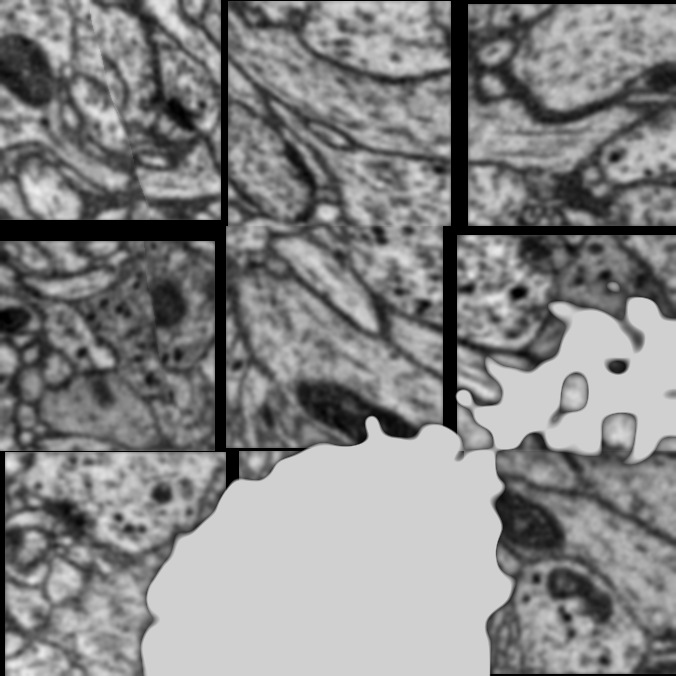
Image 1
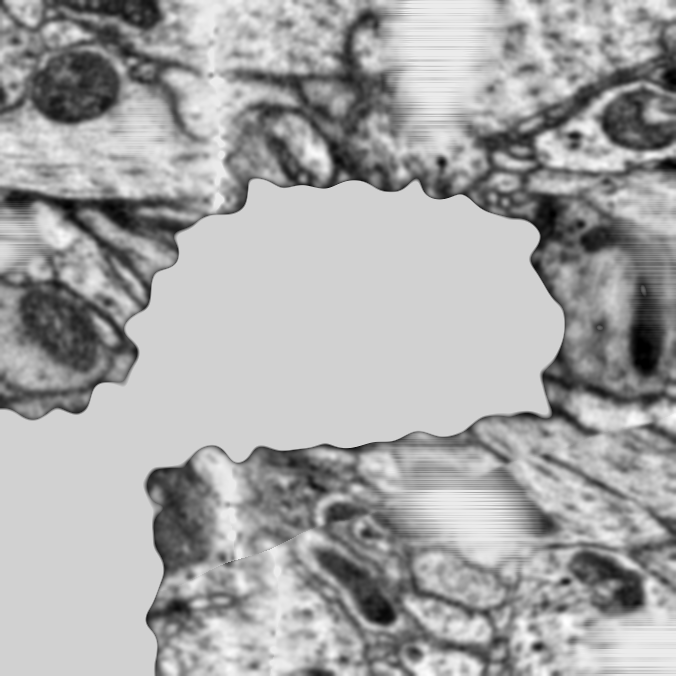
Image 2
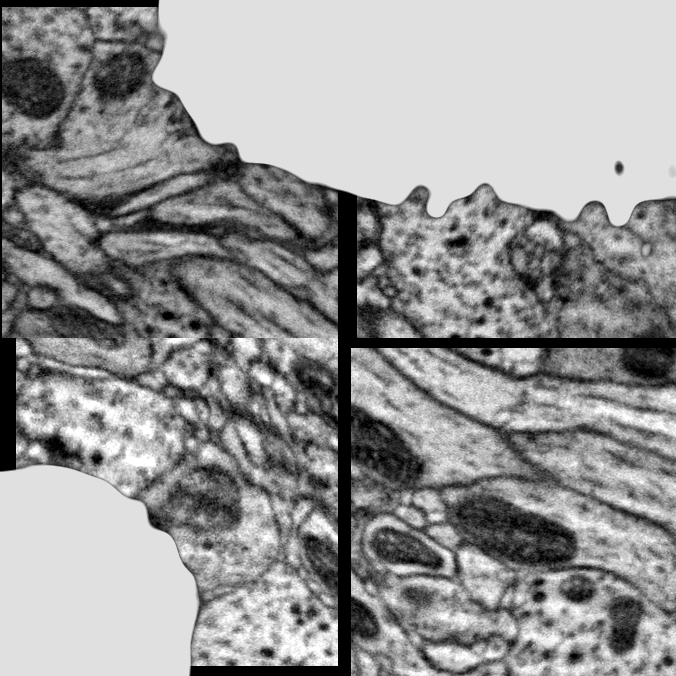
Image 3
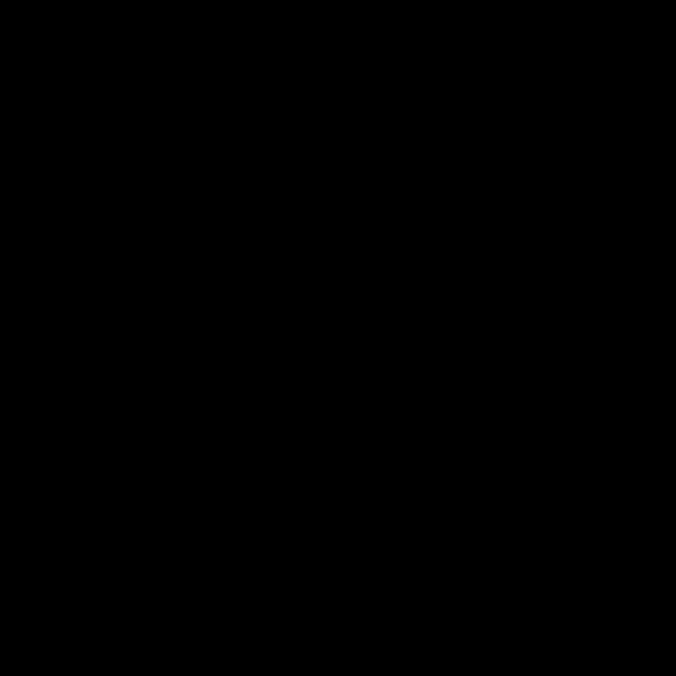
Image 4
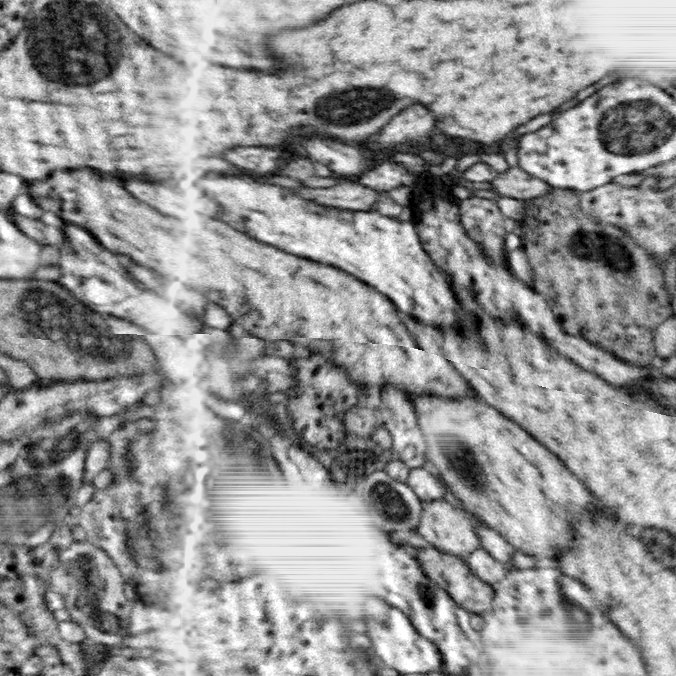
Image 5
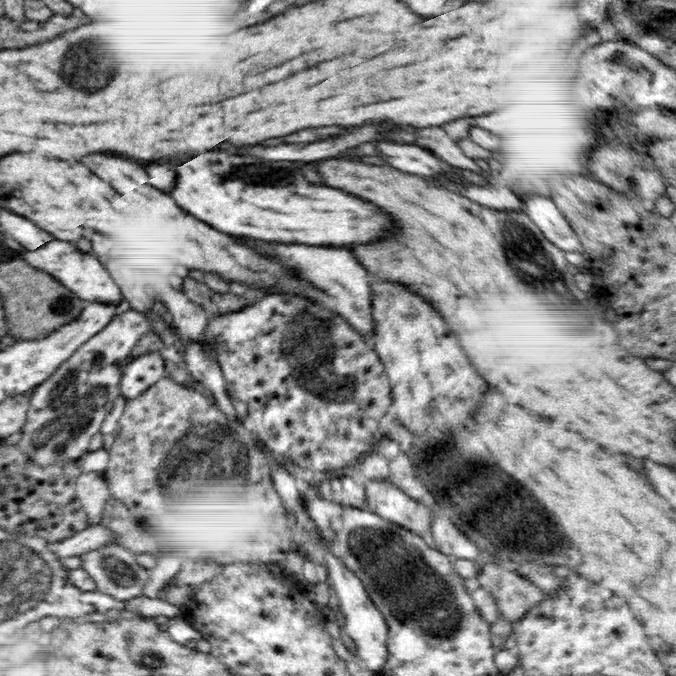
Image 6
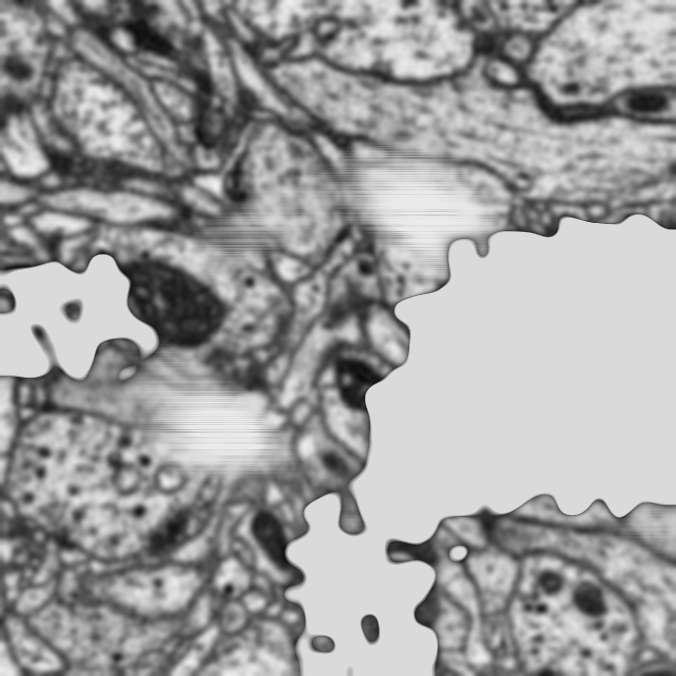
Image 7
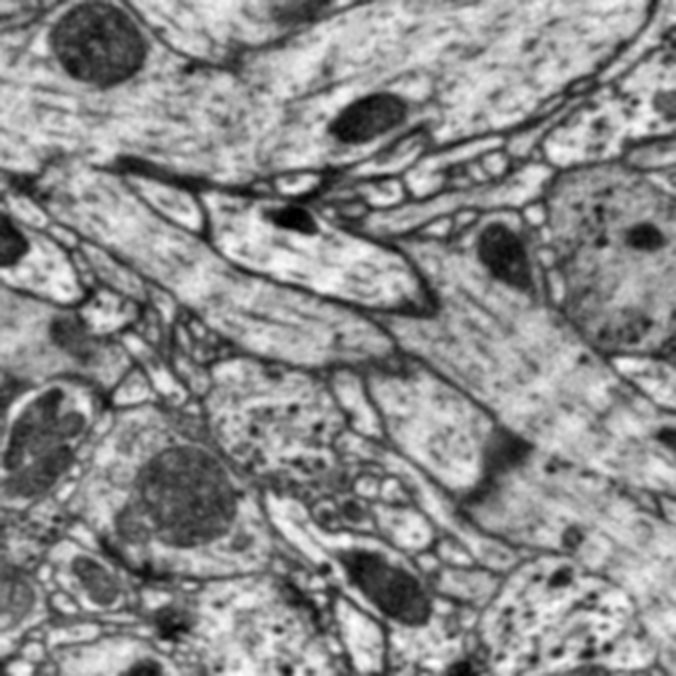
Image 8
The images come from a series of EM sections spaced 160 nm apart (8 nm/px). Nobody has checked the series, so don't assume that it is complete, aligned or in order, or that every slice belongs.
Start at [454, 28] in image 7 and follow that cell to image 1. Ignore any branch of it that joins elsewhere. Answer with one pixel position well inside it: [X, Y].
[365, 11]

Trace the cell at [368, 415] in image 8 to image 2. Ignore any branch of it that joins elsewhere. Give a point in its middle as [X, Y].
[380, 470]

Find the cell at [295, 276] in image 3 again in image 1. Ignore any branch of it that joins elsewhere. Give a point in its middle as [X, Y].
[319, 261]

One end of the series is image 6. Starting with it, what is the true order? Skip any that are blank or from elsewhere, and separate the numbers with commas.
6, 8, 5, 2, 3, 1, 7

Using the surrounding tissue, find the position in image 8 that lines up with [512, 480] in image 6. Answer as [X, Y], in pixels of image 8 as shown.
[496, 482]

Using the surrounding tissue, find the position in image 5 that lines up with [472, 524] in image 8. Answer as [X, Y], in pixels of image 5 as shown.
[486, 524]

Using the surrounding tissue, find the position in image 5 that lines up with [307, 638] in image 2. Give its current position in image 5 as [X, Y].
[301, 639]

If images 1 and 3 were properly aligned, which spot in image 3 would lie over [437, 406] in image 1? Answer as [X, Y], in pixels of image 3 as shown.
[460, 445]

